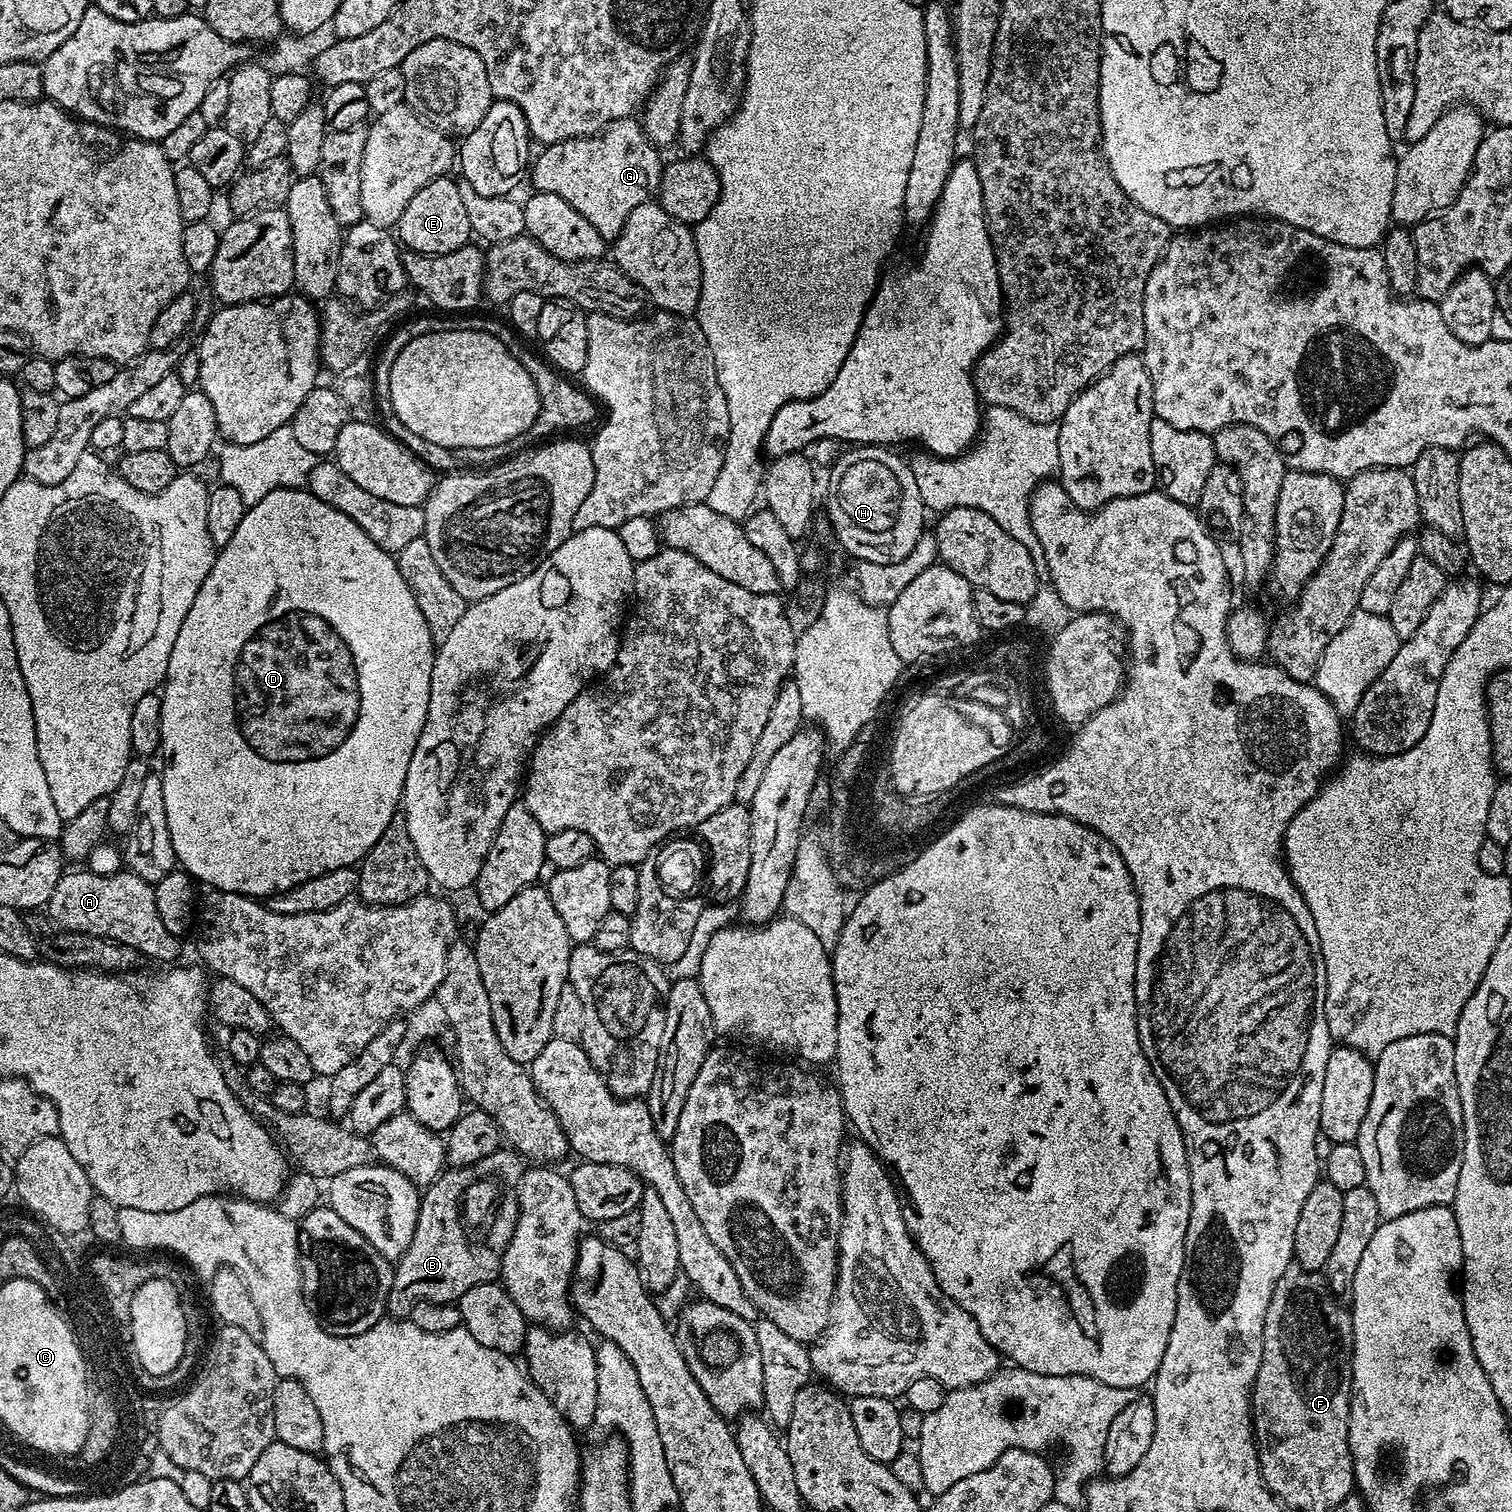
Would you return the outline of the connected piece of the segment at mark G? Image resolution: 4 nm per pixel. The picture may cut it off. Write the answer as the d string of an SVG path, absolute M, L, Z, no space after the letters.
M639 119L613 120L603 132L595 136L579 136L554 142L541 147L539 151L530 164L531 187L538 192L566 198L566 202L570 202L570 206L574 206L574 210L578 210L578 214L590 222L590 226L597 228L605 242L615 242L618 234L622 234L622 226L626 226L626 218L630 218L638 206L649 203L659 193L665 161L660 160L661 149L648 141L644 125Z

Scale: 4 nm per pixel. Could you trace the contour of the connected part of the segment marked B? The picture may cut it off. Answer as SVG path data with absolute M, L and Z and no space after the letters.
M501 1150L490 1154L490 1158L482 1158L482 1162L474 1162L474 1166L466 1166L465 1168L448 1168L440 1173L439 1178L427 1188L423 1189L420 1197L420 1210L418 1214L418 1222L414 1226L414 1238L410 1242L410 1246L406 1250L406 1254L402 1254L399 1260L395 1261L394 1271L392 1274L392 1285L390 1286L390 1294L388 1295L387 1315L392 1318L408 1318L412 1315L412 1308L418 1302L438 1302L439 1304L456 1304L462 1298L462 1294L466 1294L466 1290L474 1290L474 1286L479 1284L491 1284L500 1276L500 1261L503 1258L511 1236L514 1234L516 1223L519 1220L519 1186L520 1179L524 1176L526 1164L523 1159L515 1151Z

